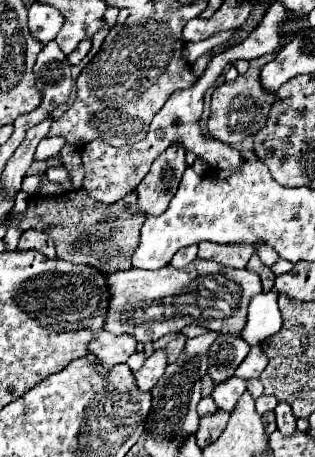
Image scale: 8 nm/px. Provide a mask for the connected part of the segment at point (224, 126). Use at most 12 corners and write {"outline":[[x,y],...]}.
{"outline":[[252,60],[214,90],[208,132],[240,144],[260,132],[276,94],[264,92]]}

